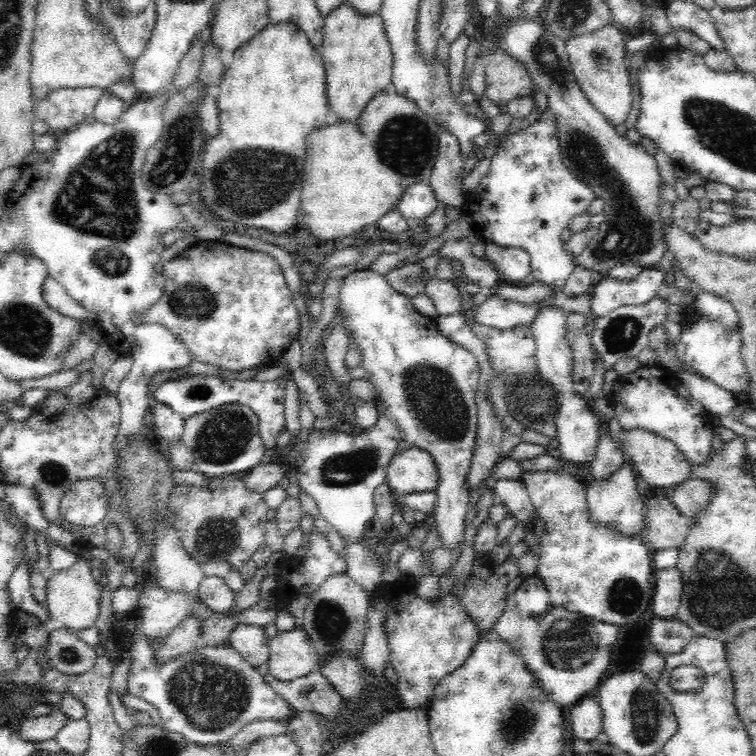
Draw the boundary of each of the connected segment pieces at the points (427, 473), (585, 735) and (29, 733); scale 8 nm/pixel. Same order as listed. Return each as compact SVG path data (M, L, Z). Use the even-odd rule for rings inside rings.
M408 448L392 458L386 482L394 496L400 500L408 494L436 492L440 478L438 464L426 450Z
M584 698L574 708L566 712L568 722L572 724L574 738L592 742L600 732L604 732L604 712L598 698Z
M54 708L48 712L48 716L40 716L40 718L34 718L34 720L26 720L20 730L18 730L18 736L26 742L30 740L42 740L42 742L54 742L56 740L56 734L62 732L62 728L70 722L70 718L60 710L60 708Z

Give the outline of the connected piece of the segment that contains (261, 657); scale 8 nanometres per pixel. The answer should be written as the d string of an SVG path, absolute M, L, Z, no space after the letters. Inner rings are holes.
M238 624L230 636L230 646L242 654L242 658L254 668L262 668L270 660L270 642L266 638L264 628L260 626L250 626L250 624Z

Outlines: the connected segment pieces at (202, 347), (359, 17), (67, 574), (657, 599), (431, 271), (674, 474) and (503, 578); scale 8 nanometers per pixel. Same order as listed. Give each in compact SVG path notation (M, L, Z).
M198 240L174 260L164 266L166 288L162 298L140 316L140 322L162 322L172 334L180 338L198 362L222 366L226 370L256 368L262 364L278 362L286 350L298 340L300 316L294 304L294 292L286 282L280 264L262 252L238 248L224 240Z
M348 2L330 10L324 16L324 42L322 60L326 64L326 92L332 120L354 122L366 108L370 98L378 92L392 88L394 78L394 52L384 30L384 20L380 12L362 14L354 10Z
M78 560L68 570L56 572L48 578L48 610L50 618L62 622L62 630L80 632L96 626L98 614L100 614L100 594L102 588L98 586L98 580L94 578L94 570L88 566L88 560Z
M662 568L654 572L654 598L652 598L652 610L658 618L674 618L680 610L682 596L684 596L684 582L682 572L672 568Z
M442 250L434 252L430 258L418 262L418 264L408 264L408 266L398 266L396 270L386 274L388 284L402 296L414 300L418 294L424 292L426 284L430 278L436 276L436 266L442 256Z
M634 428L634 430L620 430L616 434L616 438L620 440L622 444L622 452L624 452L624 458L628 460L630 466L634 466L634 470L646 480L646 484L650 486L668 486L668 488L678 488L682 486L684 482L690 480L690 472L692 472L692 466L688 464L688 460L684 458L684 454L674 446L672 440L666 440L662 436L658 436L656 432L650 432L650 430L642 430L642 428Z
M510 556L502 566L490 566L490 572L492 578L486 584L474 578L472 586L468 586L460 596L460 604L472 618L482 640L500 638L494 632L494 626L506 612L506 586L518 576L516 560Z

